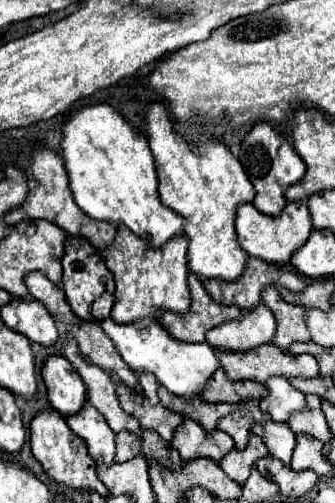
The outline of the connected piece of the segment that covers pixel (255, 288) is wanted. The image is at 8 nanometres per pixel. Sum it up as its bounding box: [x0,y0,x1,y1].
[202,258,306,310]

